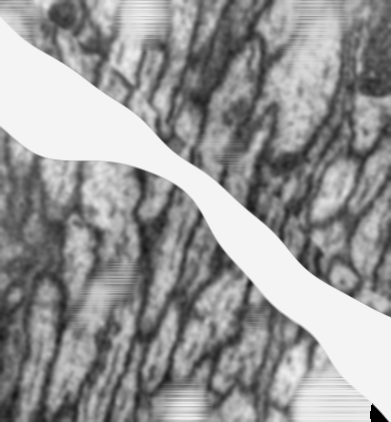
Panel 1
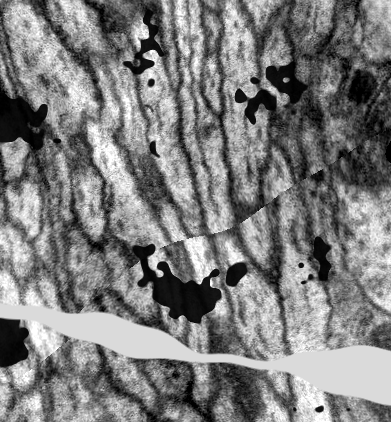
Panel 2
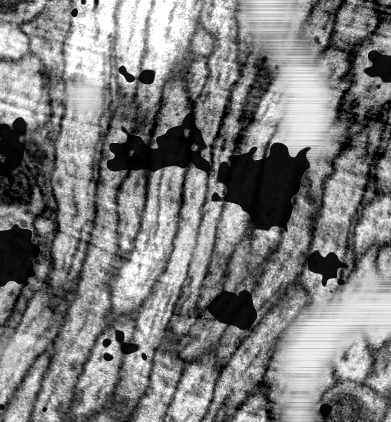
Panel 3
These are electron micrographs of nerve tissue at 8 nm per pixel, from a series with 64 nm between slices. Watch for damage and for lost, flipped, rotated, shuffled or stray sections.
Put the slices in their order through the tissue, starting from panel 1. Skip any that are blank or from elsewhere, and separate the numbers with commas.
1, 2, 3

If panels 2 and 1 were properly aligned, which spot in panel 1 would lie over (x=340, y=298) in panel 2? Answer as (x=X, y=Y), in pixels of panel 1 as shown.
(x=12, y=303)

